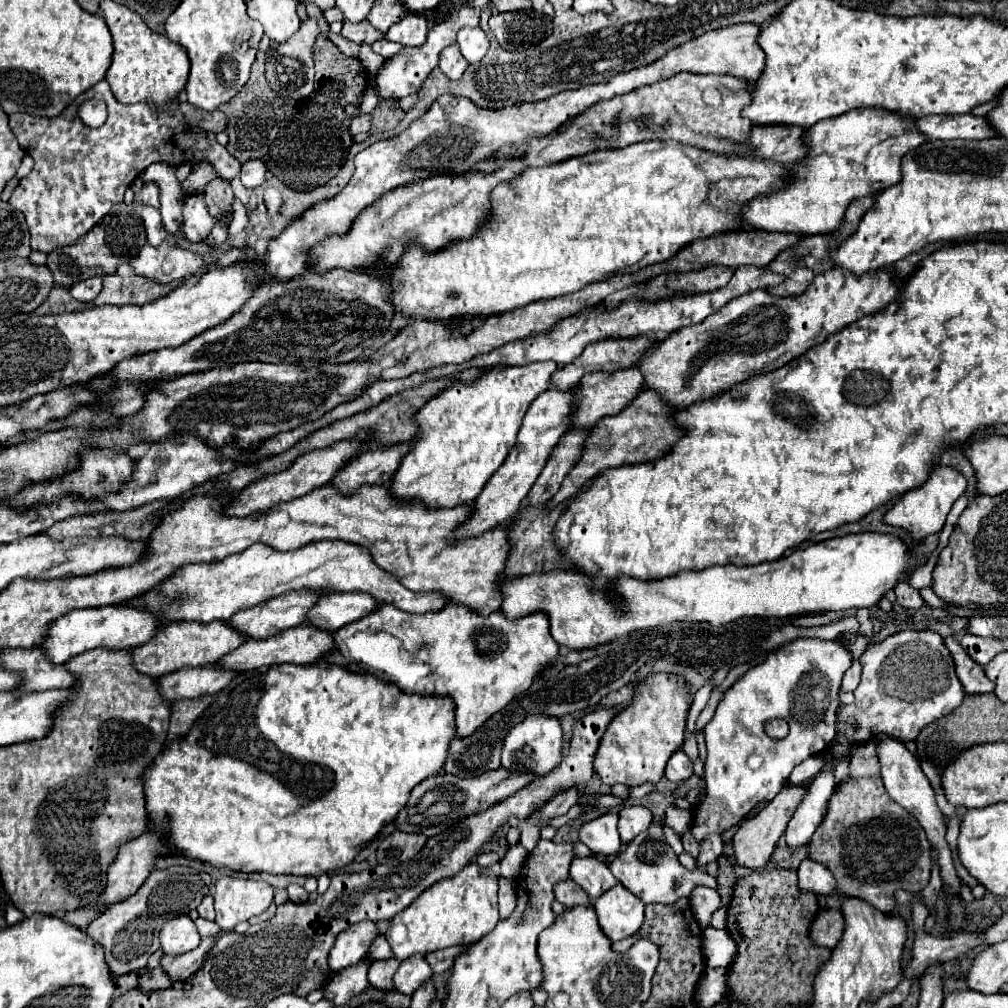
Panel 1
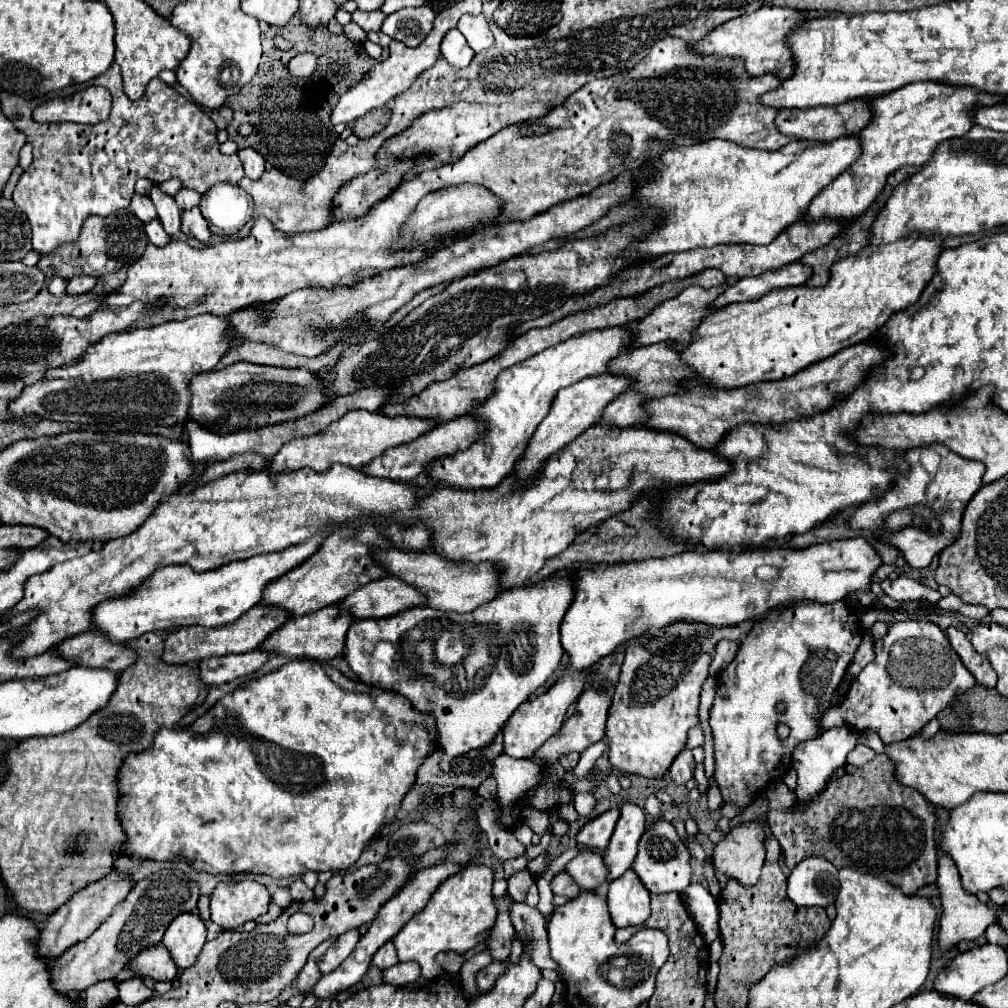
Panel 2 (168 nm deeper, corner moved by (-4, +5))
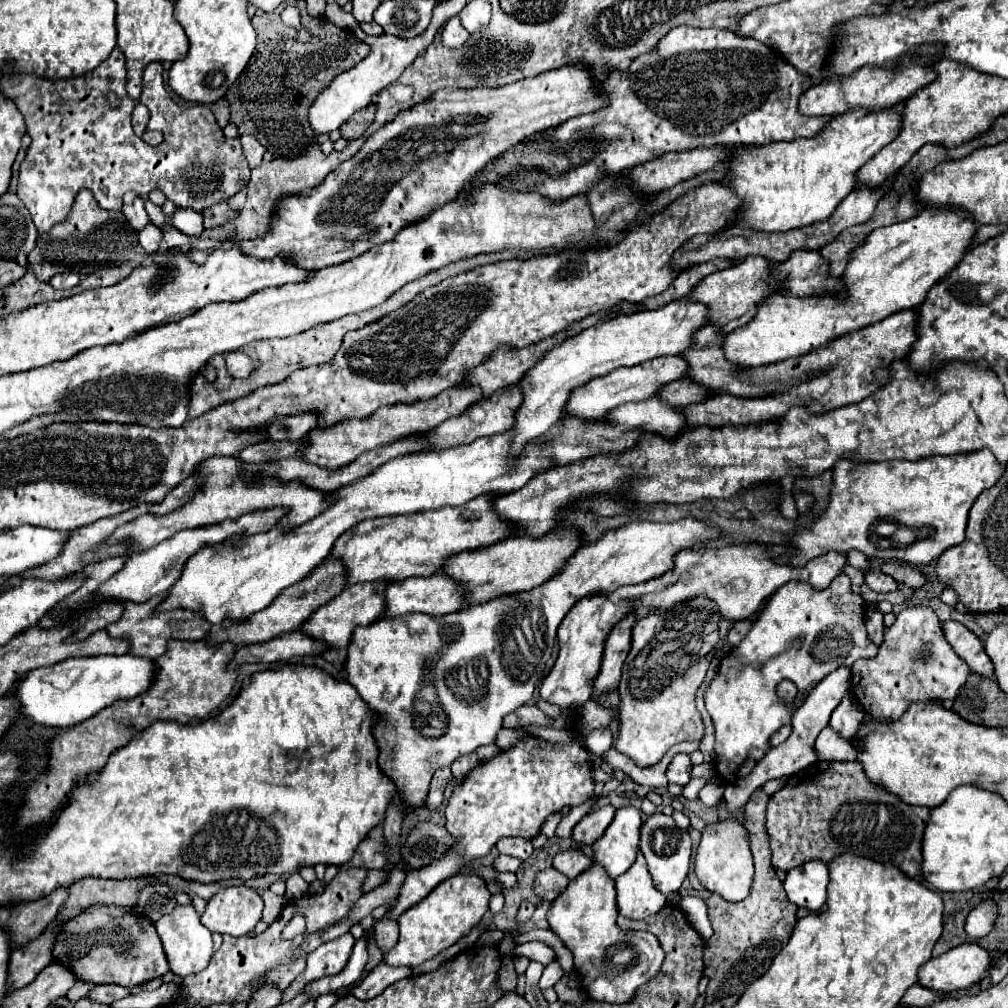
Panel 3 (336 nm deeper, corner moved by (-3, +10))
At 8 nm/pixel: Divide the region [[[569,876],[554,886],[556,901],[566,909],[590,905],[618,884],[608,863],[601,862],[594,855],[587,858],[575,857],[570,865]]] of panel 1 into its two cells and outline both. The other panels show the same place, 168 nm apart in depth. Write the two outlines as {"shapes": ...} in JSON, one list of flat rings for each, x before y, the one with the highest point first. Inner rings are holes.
{"shapes":[[[594,855,587,858,575,857,570,865,569,876,589,895,591,902,618,884,608,863,601,862]],[[570,878,555,884,554,895,556,901,566,907,566,909,581,905,586,906,592,903,589,895,583,891,583,888,580,888]]]}

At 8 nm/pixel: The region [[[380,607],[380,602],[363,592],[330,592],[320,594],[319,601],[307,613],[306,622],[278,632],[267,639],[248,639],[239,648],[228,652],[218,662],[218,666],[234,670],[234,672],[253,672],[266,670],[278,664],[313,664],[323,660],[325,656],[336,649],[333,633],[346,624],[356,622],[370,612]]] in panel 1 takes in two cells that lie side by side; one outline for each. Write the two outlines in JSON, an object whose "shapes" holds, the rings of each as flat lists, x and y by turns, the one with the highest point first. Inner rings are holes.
{"shapes":[[[330,592,320,594,319,601,307,613,308,623,320,631,336,632,380,607,380,602,363,592]],[[308,621,278,632,267,639,248,639,239,648,228,652,224,658,218,662,218,666,234,670,234,672,253,672,256,670,266,670,278,664,313,664,323,660,325,656,336,649,335,639,332,632,320,631,320,628,312,627]]]}

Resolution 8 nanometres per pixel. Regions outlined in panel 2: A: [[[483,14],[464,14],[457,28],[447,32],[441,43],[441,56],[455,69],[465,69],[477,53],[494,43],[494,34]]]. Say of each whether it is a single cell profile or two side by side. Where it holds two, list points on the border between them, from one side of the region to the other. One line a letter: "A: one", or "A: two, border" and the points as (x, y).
A: two, border (455, 28), (464, 37), (468, 46), (476, 53)

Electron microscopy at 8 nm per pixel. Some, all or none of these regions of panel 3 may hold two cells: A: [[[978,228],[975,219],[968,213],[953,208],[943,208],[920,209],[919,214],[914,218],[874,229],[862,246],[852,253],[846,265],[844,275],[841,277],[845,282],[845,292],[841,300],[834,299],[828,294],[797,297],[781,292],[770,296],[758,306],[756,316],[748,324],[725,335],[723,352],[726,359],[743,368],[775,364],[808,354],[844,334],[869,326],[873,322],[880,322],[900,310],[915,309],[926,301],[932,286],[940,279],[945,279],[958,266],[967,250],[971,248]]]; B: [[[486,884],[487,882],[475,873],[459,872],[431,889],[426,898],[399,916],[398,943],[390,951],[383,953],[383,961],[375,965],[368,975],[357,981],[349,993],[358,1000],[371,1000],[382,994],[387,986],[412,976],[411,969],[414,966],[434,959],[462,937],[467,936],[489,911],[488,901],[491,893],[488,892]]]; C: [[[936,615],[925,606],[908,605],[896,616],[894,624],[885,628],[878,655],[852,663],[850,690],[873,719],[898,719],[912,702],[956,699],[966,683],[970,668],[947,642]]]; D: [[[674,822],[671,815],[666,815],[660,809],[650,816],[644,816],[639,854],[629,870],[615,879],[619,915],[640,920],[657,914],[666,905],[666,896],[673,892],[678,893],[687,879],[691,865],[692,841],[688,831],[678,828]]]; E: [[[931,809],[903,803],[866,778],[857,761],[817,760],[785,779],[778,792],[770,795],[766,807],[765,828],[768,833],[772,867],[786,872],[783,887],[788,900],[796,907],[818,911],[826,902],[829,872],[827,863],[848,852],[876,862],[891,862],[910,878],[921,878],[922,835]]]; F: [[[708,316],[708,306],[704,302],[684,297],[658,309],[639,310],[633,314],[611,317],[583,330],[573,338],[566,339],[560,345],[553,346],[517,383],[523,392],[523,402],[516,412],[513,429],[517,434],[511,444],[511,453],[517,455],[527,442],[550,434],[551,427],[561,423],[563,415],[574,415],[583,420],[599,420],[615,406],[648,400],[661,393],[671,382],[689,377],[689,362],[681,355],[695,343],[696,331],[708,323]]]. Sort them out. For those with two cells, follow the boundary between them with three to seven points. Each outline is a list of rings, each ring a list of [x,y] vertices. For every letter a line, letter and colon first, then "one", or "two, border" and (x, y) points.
A: one
B: two, border (382, 961), (391, 966), (407, 966), (411, 968)
C: one
D: two, border (639, 851), (645, 860), (653, 885), (665, 896)
E: two, border (826, 863), (821, 860), (810, 860), (797, 867), (793, 867), (786, 873)
F: two, border (680, 355), (660, 355), (593, 377), (569, 394), (563, 414)

